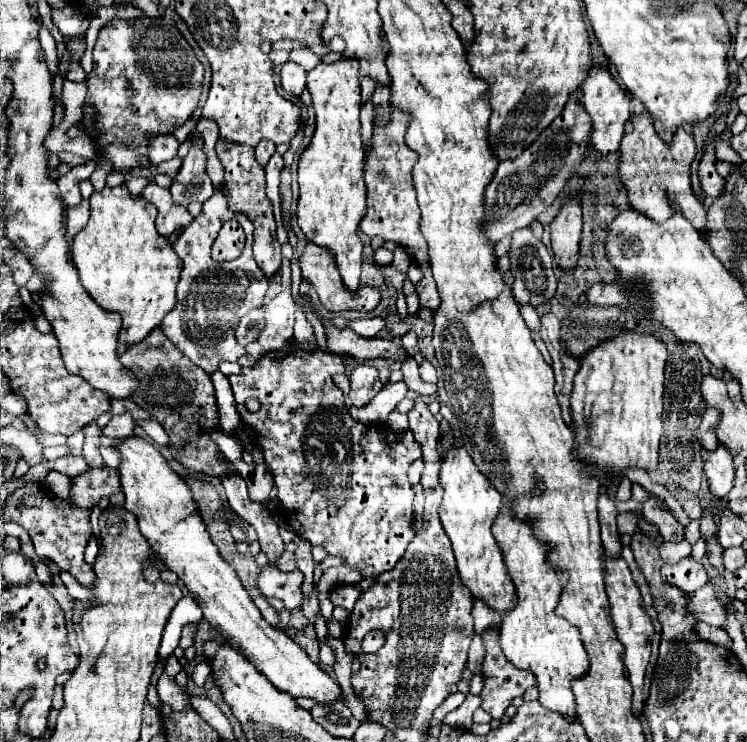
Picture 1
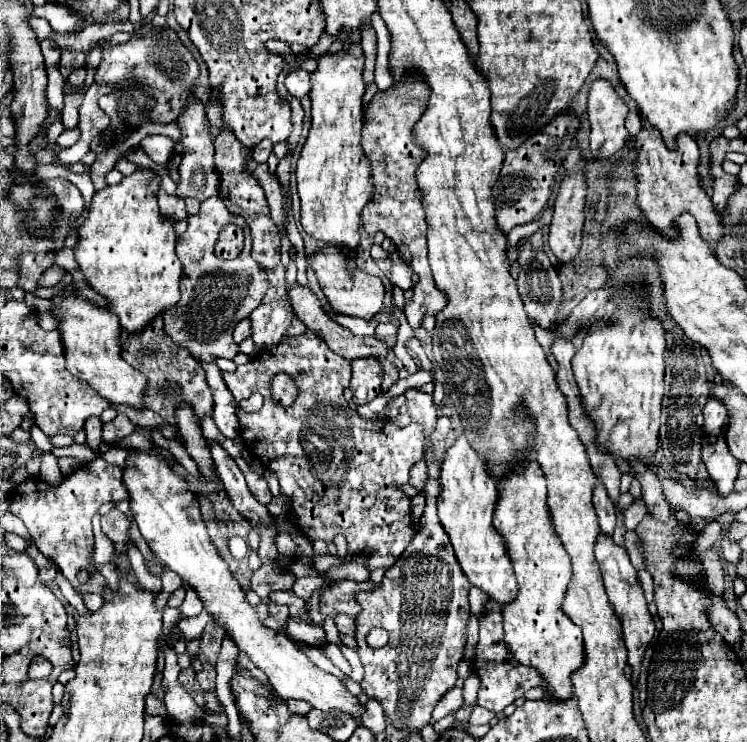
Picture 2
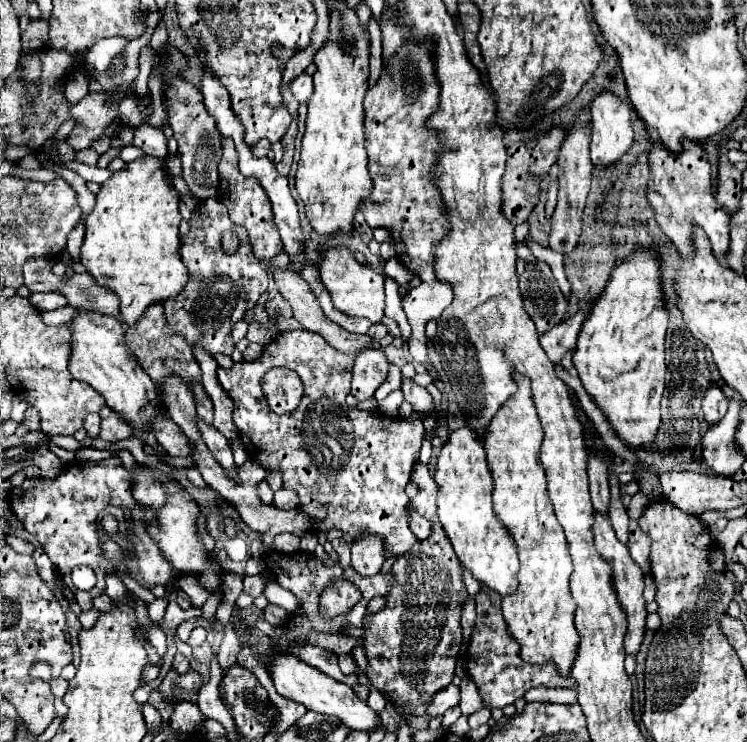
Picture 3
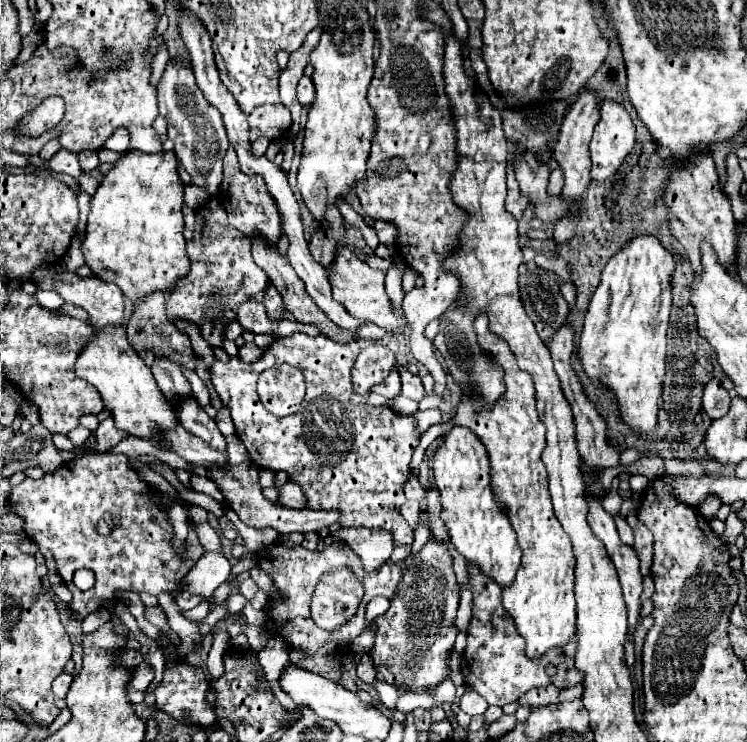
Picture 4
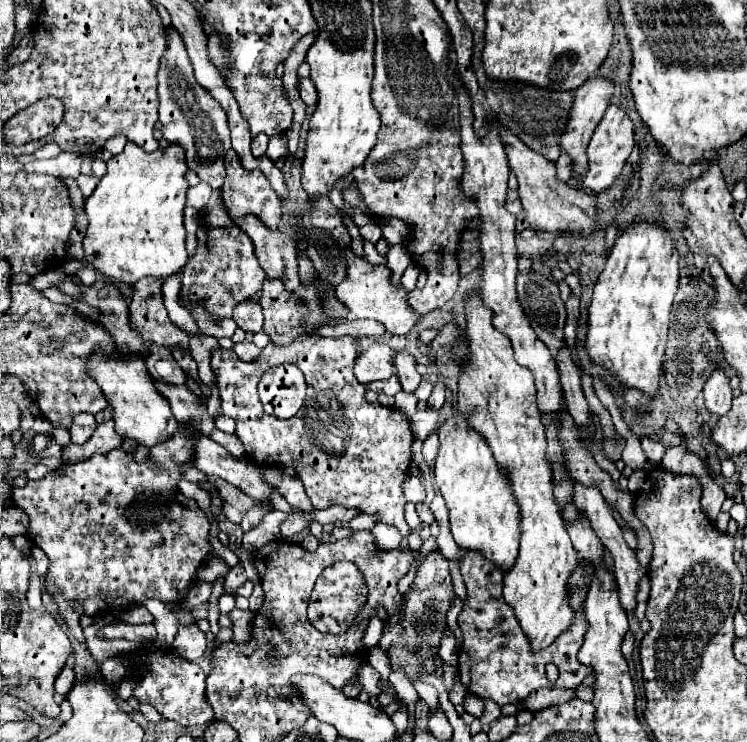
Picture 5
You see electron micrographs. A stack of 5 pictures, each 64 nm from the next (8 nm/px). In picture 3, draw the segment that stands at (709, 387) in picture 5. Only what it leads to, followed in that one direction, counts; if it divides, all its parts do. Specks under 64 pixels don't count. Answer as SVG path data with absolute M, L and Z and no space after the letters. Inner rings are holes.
M716 384L710 386L708 392L706 392L706 396L704 396L704 400L702 400L704 420L706 420L710 426L714 426L714 424L718 424L718 422L724 418L726 410L728 410L728 400L726 400L722 388L716 386Z

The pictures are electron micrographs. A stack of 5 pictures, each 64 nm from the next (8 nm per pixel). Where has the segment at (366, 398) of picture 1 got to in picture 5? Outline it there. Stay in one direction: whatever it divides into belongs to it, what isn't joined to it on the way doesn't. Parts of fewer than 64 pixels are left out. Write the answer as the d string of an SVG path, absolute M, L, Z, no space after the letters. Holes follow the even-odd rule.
M372 344L360 352L354 376L360 384L370 384L376 380L386 380L394 372L394 350L388 344Z

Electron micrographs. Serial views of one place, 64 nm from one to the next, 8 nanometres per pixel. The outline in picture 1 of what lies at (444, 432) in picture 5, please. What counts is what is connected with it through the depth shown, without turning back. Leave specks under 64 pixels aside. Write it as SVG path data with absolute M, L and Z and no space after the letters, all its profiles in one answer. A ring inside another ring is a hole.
M454 448L446 454L440 470L440 484L444 488L440 520L452 542L462 584L488 608L502 614L512 610L516 606L514 584L506 572L498 542L492 536L492 524L502 508L500 492L488 482L486 476L478 472L464 448Z

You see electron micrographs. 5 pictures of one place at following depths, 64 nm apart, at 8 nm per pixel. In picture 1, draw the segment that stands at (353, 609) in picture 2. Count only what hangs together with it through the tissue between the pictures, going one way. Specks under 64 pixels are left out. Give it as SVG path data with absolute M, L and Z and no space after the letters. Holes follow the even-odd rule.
M347 584L346 586L340 586L340 588L332 591L330 593L330 600L334 607L341 606L342 608L346 608L348 612L352 612L352 608L354 608L360 594L361 591L355 585Z

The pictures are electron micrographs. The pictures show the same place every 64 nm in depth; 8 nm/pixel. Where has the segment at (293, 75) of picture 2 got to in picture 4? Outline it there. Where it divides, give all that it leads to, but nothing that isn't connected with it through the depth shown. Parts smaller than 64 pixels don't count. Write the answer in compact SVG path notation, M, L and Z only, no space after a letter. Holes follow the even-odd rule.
M302 76L300 82L298 82L298 88L296 88L296 96L298 96L298 102L308 108L314 100L314 86L312 86L312 80L308 76Z

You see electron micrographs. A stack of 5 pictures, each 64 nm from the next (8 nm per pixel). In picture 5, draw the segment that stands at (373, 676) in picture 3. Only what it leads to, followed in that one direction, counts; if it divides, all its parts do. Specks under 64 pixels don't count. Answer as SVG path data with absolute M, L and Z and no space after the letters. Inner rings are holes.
M430 550L416 570L416 578L406 594L402 594L402 604L396 614L388 614L384 620L384 632L378 640L378 646L386 652L390 658L392 670L404 668L410 682L418 680L418 672L434 672L436 670L436 658L440 648L440 638L446 632L448 626L448 608L452 600L456 598L452 588L452 576L450 576L450 562L438 552Z

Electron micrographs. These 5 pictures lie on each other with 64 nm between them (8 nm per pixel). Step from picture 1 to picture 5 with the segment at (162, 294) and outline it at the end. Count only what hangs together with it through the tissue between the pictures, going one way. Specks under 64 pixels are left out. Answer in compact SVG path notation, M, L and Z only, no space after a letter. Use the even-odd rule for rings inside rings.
M128 142L124 152L112 156L106 176L86 200L88 230L82 242L86 262L114 284L126 284L130 288L144 276L164 280L182 272L188 262L182 222L188 190L186 172L184 152L174 144L144 152Z

